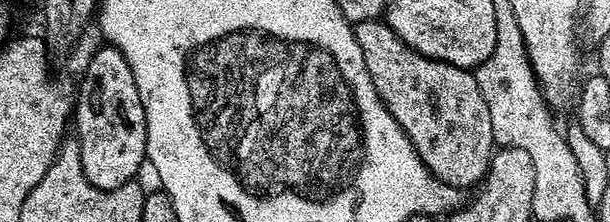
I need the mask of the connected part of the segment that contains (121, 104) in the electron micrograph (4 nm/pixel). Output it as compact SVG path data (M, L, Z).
M117 47L101 48L93 53L74 95L74 138L80 143L84 176L98 189L113 191L133 182L140 166L145 166L146 113L126 57L122 57Z

